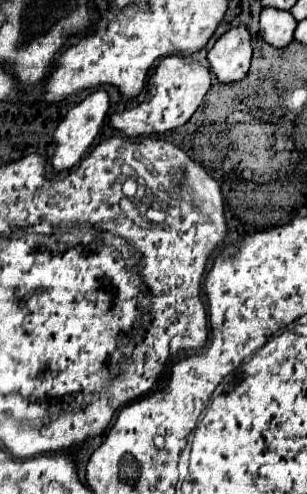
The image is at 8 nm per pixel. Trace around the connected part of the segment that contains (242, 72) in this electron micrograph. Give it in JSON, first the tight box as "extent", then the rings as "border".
{"extent":[208,26,252,84],"border":[[[234,26],[224,32],[208,52],[210,70],[224,84],[242,80],[248,74],[252,58],[252,36],[246,26]]]}

